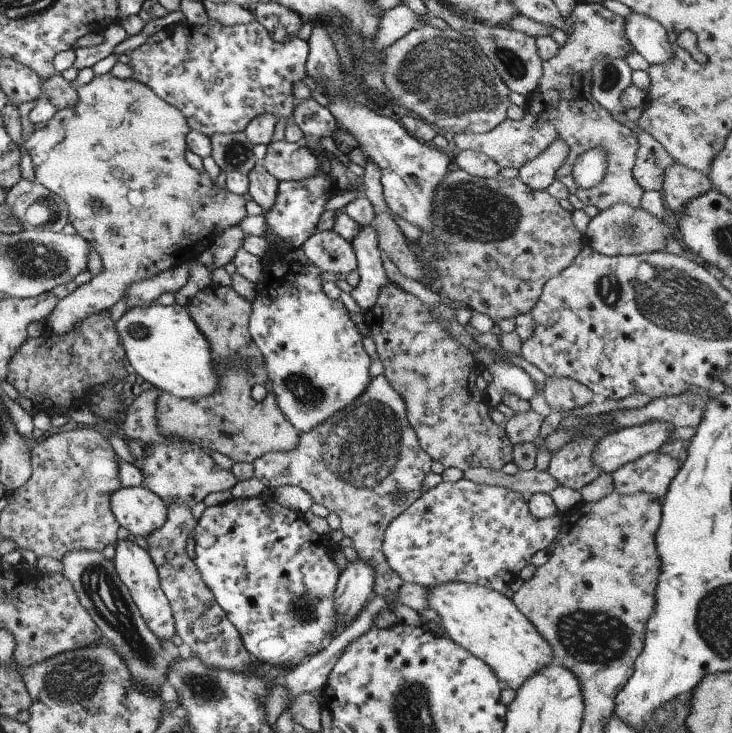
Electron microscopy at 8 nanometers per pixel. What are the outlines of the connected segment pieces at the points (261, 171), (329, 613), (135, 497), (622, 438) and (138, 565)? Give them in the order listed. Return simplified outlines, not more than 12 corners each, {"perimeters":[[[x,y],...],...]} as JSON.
{"perimeters":[[[253,162],[247,176],[251,201],[267,212],[273,206],[278,180]],[[271,493],[205,507],[192,561],[253,659],[337,629],[332,542]],[[143,486],[117,488],[109,508],[121,528],[149,536],[167,505]],[[653,420],[607,432],[591,460],[603,473],[659,450],[673,429]],[[116,540],[113,568],[147,628],[176,634],[171,606],[145,549]]]}

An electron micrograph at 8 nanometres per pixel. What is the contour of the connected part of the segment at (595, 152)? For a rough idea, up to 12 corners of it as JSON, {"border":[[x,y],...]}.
{"border":[[605,150],[579,154],[571,176],[579,188],[597,186],[605,174]]}

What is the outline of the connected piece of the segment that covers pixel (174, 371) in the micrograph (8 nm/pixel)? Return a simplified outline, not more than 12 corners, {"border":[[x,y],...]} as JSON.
{"border":[[133,306],[113,323],[126,362],[159,392],[219,388],[187,309]]}

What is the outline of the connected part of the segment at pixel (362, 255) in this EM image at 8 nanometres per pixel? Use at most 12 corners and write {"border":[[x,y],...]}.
{"border":[[359,226],[349,242],[359,277],[349,295],[365,312],[390,283],[374,228]]}

